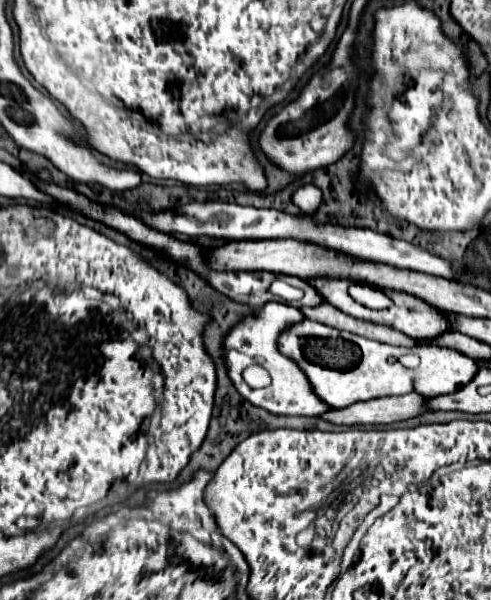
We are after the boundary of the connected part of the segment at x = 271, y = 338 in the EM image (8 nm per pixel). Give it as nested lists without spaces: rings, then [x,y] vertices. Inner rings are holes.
[[[269,301],[267,305],[263,305],[263,309],[255,309],[253,315],[243,317],[243,321],[239,321],[239,325],[233,325],[231,333],[227,333],[227,337],[223,337],[223,357],[225,357],[225,367],[227,367],[227,375],[229,379],[235,383],[235,389],[239,391],[239,395],[243,399],[247,399],[251,405],[261,407],[273,415],[321,415],[325,411],[329,411],[329,407],[315,397],[307,377],[303,375],[303,371],[297,367],[295,361],[287,359],[285,355],[279,353],[277,349],[277,337],[279,333],[287,327],[293,325],[297,321],[303,321],[305,317],[301,315],[299,309],[291,307],[291,305],[283,305],[277,301]],[[249,365],[261,365],[263,369],[269,371],[271,375],[271,385],[263,387],[263,389],[251,389],[245,381],[243,381],[243,369]]]

